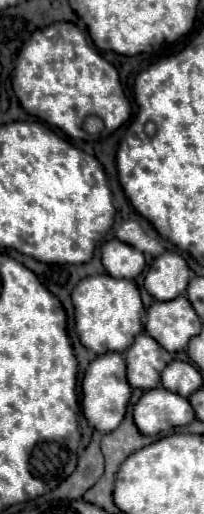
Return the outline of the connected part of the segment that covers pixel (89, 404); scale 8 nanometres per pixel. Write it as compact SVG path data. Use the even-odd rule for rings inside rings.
M108 352L90 362L84 380L82 380L82 408L86 420L102 434L118 428L126 414L126 406L130 400L132 388L126 380L126 364L118 352Z

